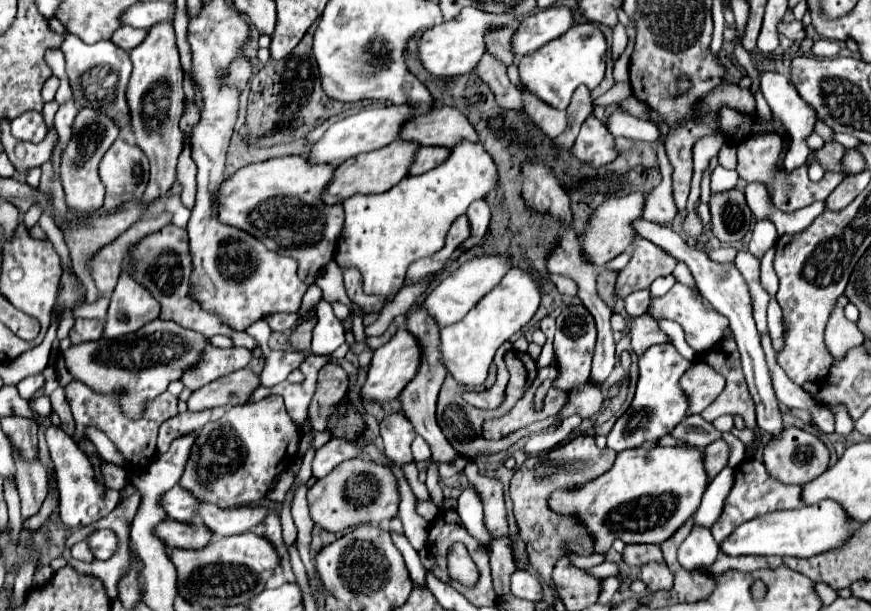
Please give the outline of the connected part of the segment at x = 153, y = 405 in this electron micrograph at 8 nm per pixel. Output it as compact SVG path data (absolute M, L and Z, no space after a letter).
M69 383L65 387L65 393L67 393L69 405L71 405L71 411L73 411L73 419L75 419L73 441L75 443L87 441L89 437L87 437L85 429L87 427L97 427L99 431L103 431L113 441L117 451L123 455L123 459L125 459L123 469L129 471L129 473L145 469L153 463L155 453L157 453L157 447L155 447L157 429L165 419L171 419L171 417L177 415L177 397L171 395L169 391L155 397L151 403L147 403L147 411L145 411L143 419L139 419L137 423L131 423L129 419L123 419L123 415L119 415L119 407L115 407L115 403L111 403L111 399L103 399L103 395L95 395L95 391L91 391L89 387L83 387L83 383Z

